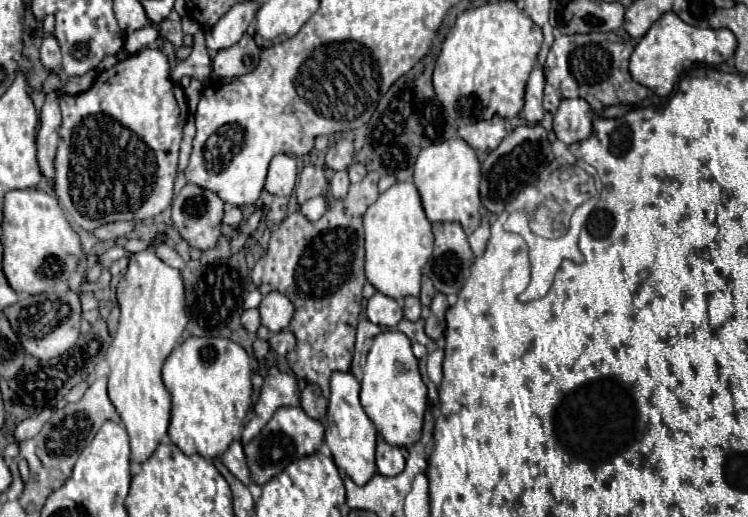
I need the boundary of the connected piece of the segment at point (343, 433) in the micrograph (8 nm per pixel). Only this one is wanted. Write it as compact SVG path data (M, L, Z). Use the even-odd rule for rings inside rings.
M334 371L330 377L330 399L328 399L328 415L326 415L326 435L324 441L332 451L332 457L338 465L338 469L346 471L346 475L356 483L364 485L374 473L376 473L376 463L374 463L374 449L376 449L376 427L364 413L358 393L360 393L360 383L356 377L348 371Z

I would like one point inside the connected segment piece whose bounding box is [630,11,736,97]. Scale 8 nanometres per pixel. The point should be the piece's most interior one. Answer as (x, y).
(671, 45)

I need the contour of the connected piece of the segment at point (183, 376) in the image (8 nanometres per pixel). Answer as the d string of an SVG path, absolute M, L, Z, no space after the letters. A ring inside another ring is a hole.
M190 337L178 345L162 367L162 379L172 395L168 435L186 455L218 457L240 437L250 407L250 357L234 341L222 337Z

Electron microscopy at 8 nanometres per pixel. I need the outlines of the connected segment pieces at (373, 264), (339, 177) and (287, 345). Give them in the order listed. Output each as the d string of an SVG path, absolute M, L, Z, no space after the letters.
M394 183L364 213L364 247L366 247L366 279L376 291L402 299L420 293L422 267L432 255L432 229L424 215L418 189L414 183Z
M336 171L332 175L332 181L330 181L330 189L332 189L332 195L334 197L344 197L346 191L350 187L350 181L348 181L348 173L346 171Z
M284 329L284 331L276 333L276 335L270 335L268 343L270 343L270 349L272 349L274 353L278 353L278 355L284 357L290 349L294 349L296 339L294 339L294 335L292 335L288 329Z

